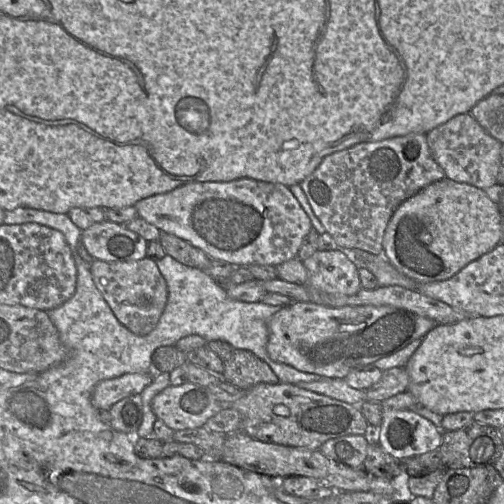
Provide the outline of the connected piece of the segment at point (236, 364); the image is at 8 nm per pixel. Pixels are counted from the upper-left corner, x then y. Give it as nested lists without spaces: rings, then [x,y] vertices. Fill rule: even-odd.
[[[233,349],[224,360],[221,378],[242,390],[248,390],[259,383],[280,382],[266,362],[244,349]]]

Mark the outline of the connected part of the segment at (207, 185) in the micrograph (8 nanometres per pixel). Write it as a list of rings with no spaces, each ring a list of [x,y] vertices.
[[[240,178],[226,182],[224,181],[190,182],[182,186],[179,186],[170,192],[144,198],[136,202],[134,206],[137,211],[137,216],[143,218],[148,223],[156,226],[161,231],[161,233],[173,234],[187,241],[192,246],[201,249],[211,259],[226,261],[232,264],[234,267],[249,266],[251,264],[278,266],[279,264],[285,261],[293,259],[297,256],[304,237],[312,229],[312,224],[309,217],[307,216],[307,214],[299,204],[297,199],[294,197],[294,195],[291,193],[287,186],[281,183],[271,183],[250,178]]]

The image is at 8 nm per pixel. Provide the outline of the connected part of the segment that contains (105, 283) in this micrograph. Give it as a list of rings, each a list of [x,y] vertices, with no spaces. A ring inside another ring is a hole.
[[[150,258],[126,262],[92,260],[93,281],[118,321],[138,336],[149,334],[157,326],[168,299],[167,283]]]

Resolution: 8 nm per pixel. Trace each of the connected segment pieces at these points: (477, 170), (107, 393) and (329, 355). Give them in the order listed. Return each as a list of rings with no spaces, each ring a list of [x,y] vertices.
[[[470,113],[455,115],[426,133],[434,160],[453,181],[468,183],[481,189],[497,183],[502,143],[489,135]]]
[[[127,373],[100,381],[91,395],[92,405],[98,410],[110,410],[118,401],[141,394],[153,381],[153,373]]]
[[[291,301],[267,321],[269,333],[267,353],[273,361],[291,365],[300,371],[344,379],[351,369],[375,363],[383,357],[396,353],[412,341],[423,338],[437,324],[428,317],[395,306],[329,307],[313,302]]]

